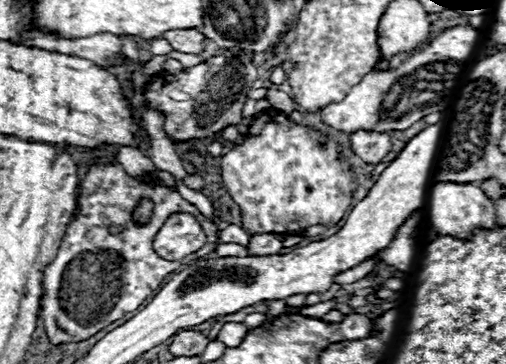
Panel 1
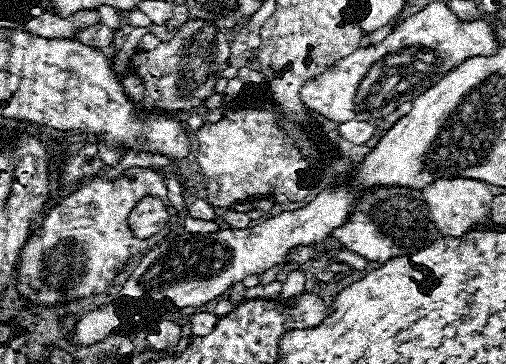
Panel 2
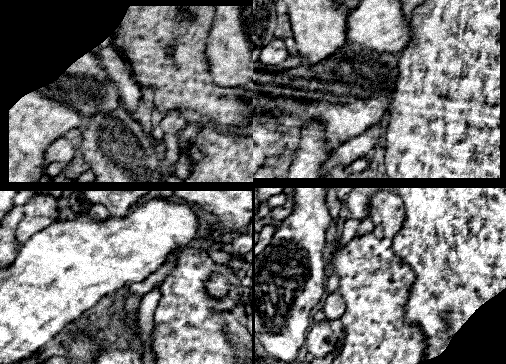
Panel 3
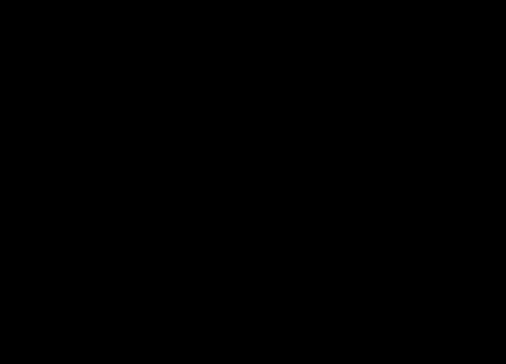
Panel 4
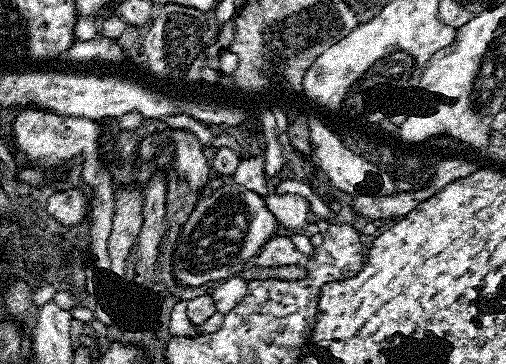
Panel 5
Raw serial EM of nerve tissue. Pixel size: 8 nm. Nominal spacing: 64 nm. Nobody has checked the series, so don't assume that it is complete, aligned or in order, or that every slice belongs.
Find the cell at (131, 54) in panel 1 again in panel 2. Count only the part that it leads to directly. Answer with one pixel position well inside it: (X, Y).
(108, 14)

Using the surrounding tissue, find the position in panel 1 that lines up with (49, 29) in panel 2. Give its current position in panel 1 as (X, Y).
(63, 47)

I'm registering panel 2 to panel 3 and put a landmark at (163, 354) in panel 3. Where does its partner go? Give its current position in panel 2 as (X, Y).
(65, 217)

